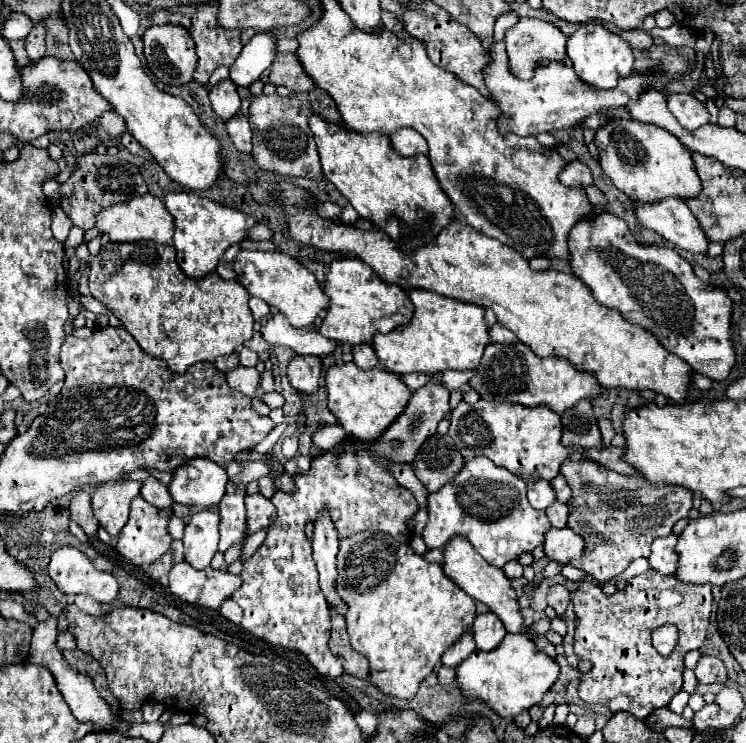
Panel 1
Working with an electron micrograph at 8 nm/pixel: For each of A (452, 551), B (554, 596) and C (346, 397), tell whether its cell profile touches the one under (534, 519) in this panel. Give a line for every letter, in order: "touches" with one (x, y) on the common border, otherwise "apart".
A: touches (475, 549)
B: apart
C: apart

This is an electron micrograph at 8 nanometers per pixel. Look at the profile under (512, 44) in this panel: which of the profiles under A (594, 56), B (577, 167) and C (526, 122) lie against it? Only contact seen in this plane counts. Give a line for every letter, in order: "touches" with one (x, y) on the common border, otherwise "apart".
A: touches (566, 46)
B: apart
C: touches (535, 68)

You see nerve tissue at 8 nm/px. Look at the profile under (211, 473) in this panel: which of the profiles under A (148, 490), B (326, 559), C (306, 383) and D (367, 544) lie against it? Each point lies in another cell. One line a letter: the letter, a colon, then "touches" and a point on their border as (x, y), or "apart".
A: touches (170, 495)
B: apart
C: apart
D: apart

